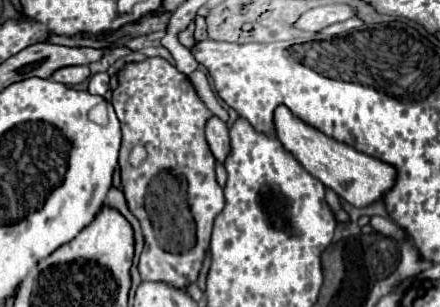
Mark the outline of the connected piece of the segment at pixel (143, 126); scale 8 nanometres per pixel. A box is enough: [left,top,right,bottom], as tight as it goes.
[112,57,224,289]

